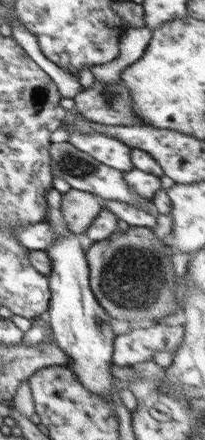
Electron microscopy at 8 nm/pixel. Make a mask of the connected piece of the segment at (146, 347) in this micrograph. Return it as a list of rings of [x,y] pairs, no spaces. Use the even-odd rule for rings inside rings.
[[[181,321],[176,324],[156,324],[150,328],[129,330],[117,335],[113,341],[112,363],[122,367],[132,367],[142,361],[150,361],[156,351],[176,352],[182,345],[184,339],[184,328]]]

